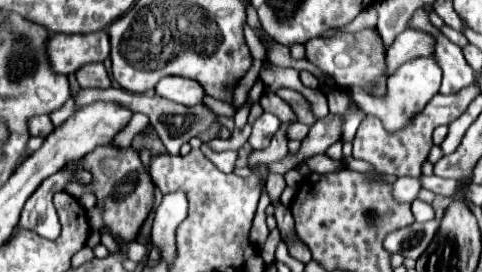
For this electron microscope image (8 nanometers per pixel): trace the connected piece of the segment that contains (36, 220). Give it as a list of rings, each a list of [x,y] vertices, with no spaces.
[[[63,168],[41,182],[41,186],[33,192],[33,196],[27,200],[21,212],[21,220],[19,220],[21,228],[35,230],[39,236],[51,240],[60,235],[61,225],[54,209],[53,194],[65,188],[69,176],[71,176],[69,168]]]

